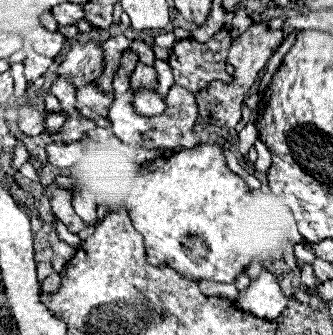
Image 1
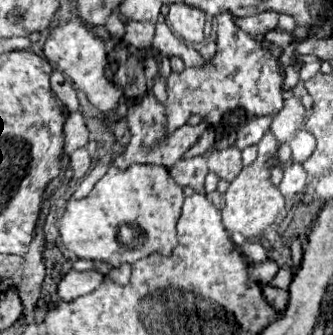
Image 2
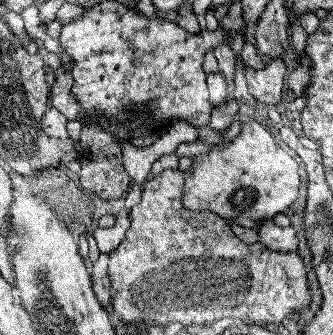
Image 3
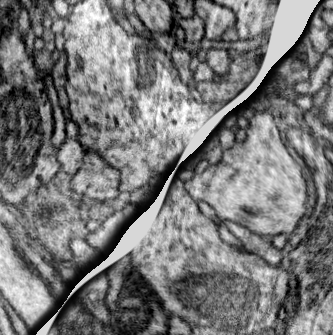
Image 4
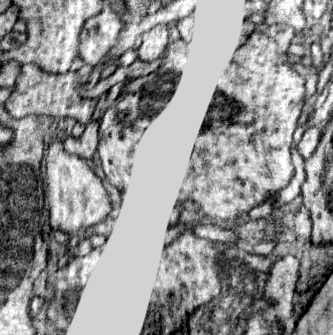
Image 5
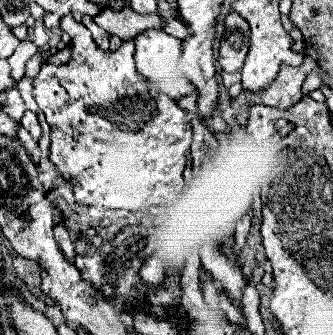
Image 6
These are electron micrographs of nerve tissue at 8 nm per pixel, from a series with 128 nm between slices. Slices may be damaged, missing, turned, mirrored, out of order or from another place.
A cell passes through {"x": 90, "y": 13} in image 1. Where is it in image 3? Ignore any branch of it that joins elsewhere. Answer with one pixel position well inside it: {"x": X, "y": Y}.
{"x": 129, "y": 73}

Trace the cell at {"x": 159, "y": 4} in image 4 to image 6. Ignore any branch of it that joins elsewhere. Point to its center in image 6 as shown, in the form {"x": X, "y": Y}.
{"x": 156, "y": 51}

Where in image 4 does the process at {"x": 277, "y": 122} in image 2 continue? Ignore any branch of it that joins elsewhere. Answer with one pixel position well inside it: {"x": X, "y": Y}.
{"x": 59, "y": 74}

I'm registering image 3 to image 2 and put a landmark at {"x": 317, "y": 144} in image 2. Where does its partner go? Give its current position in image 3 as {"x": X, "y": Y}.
{"x": 39, "y": 130}

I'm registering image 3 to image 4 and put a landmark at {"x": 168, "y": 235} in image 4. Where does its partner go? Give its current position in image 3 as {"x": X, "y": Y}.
{"x": 171, "y": 235}

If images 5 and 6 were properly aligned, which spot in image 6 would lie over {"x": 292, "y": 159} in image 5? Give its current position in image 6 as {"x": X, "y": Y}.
{"x": 54, "y": 154}

